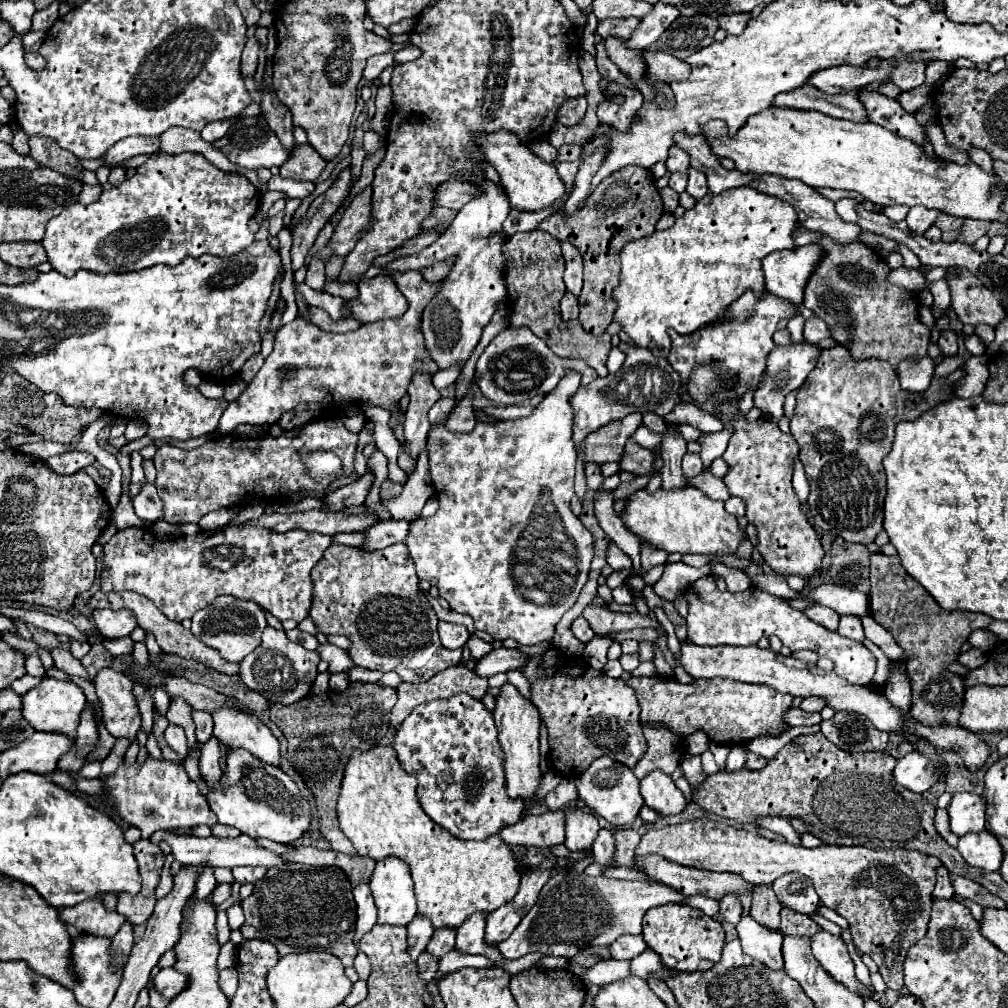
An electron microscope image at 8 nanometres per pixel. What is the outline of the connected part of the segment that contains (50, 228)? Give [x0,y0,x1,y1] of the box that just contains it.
[42,152,260,276]

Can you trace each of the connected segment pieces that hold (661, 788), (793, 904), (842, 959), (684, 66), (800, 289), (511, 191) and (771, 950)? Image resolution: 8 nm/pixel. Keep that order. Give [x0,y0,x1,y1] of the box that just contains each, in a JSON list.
[[640,768,686,816],[772,872,820,914],[812,930,874,998],[636,50,690,101],[762,244,822,304],[478,130,566,212],[736,914,784,970]]

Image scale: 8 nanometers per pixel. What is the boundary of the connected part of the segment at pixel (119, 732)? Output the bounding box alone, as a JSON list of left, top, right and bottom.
[94,668,140,740]

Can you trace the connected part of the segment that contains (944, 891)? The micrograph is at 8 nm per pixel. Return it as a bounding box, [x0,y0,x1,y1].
[934,866,954,898]

